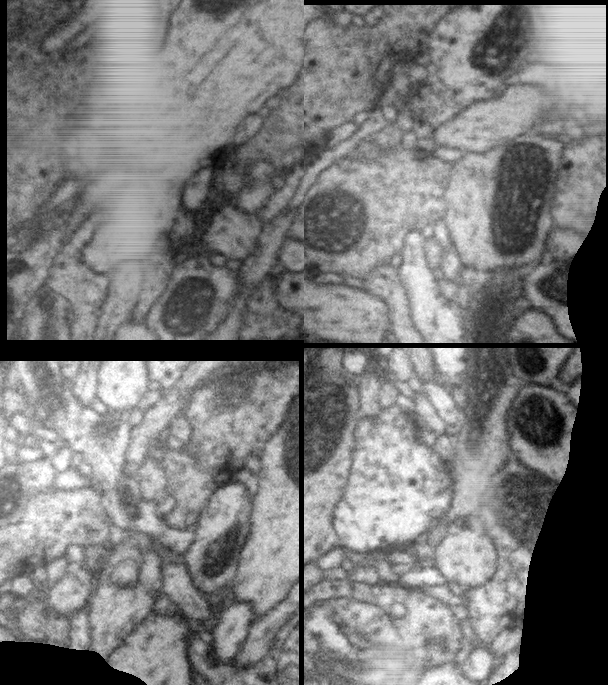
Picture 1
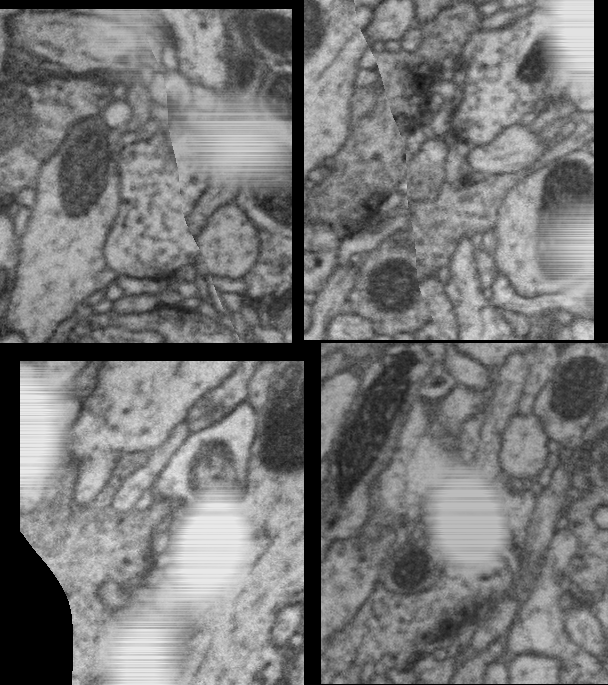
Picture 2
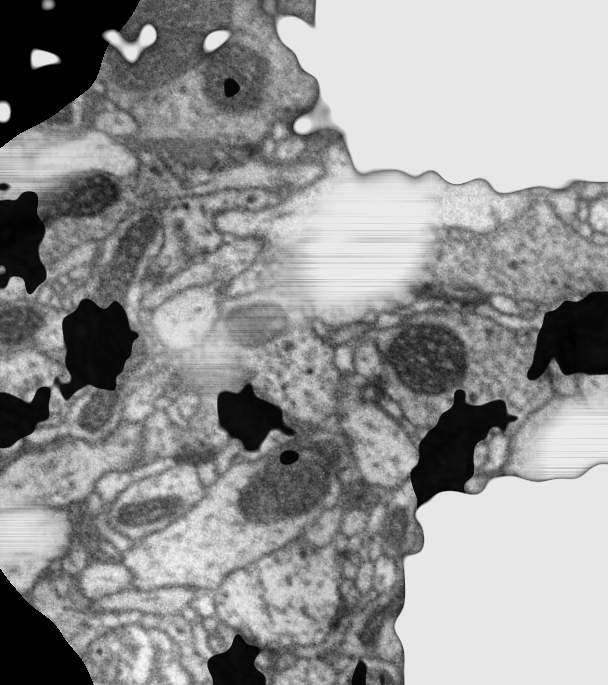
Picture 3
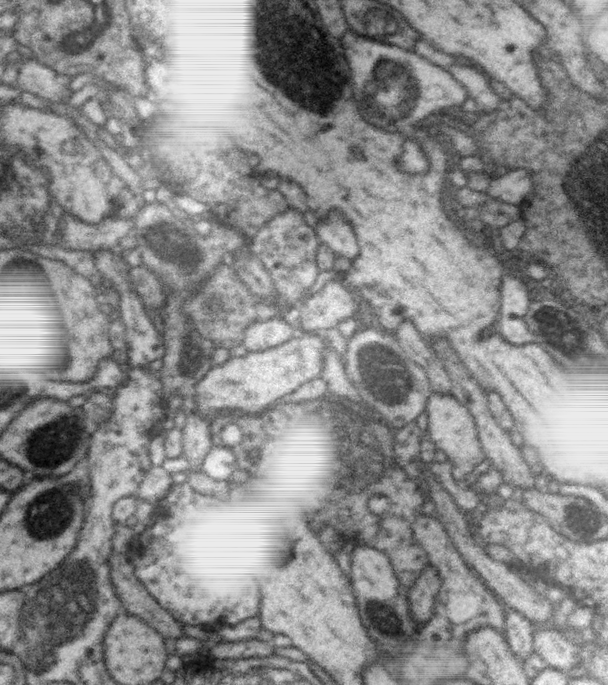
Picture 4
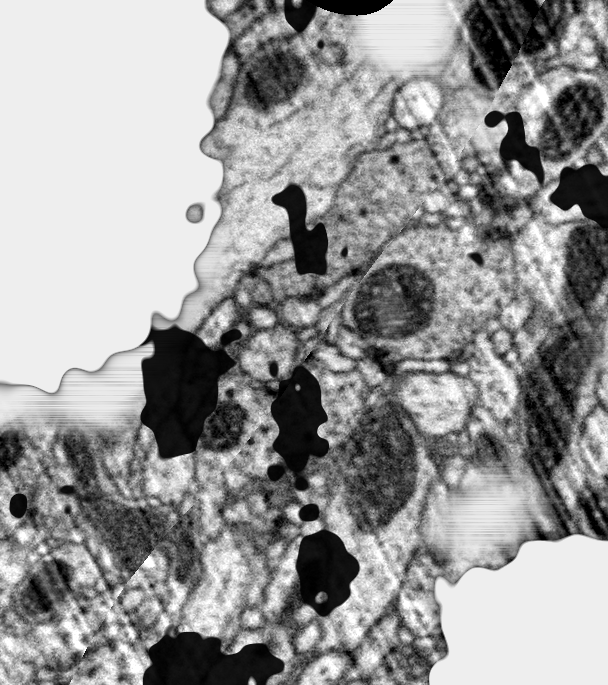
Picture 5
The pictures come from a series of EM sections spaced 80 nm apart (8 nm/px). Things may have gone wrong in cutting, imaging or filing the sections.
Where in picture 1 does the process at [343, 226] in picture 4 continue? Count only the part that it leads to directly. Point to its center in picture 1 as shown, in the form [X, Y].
[196, 191]

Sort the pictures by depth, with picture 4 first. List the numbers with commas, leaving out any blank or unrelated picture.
4, 2, 1, 3, 5

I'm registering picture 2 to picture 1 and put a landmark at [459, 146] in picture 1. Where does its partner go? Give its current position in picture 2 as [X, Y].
[505, 162]

